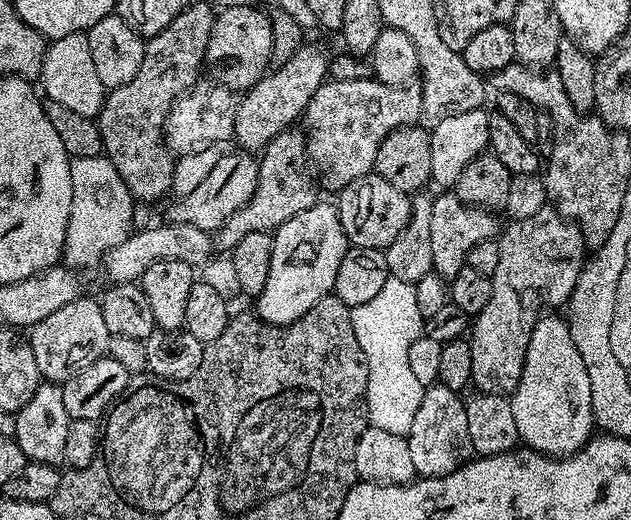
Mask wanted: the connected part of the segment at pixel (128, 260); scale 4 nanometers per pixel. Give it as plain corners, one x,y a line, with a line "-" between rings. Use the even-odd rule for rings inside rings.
164,224
158,228
144,228
141,232
133,231
121,244
109,250
102,261
102,269
109,276
109,281
120,284
139,281
140,275
159,260
177,260
193,266
208,263
214,252
214,240
205,229
189,224

